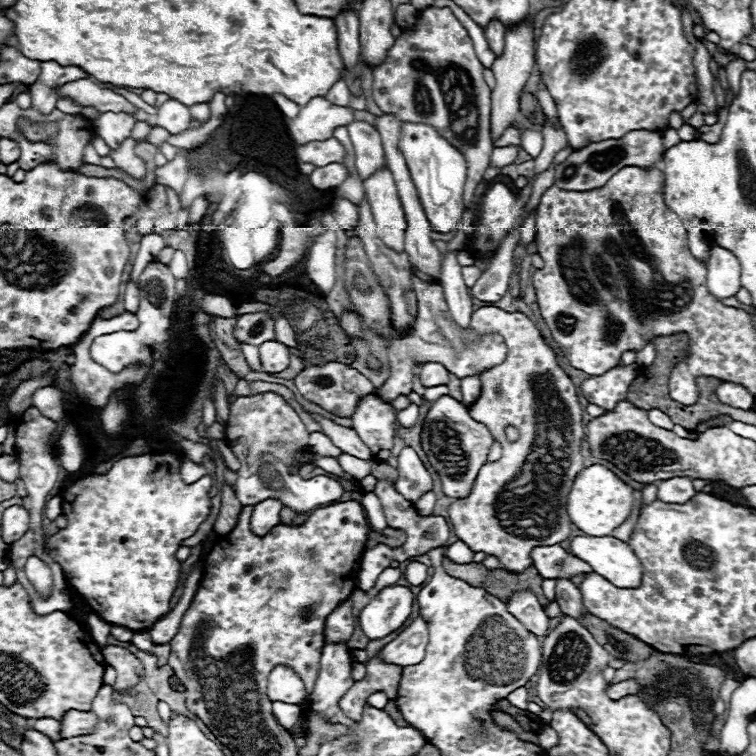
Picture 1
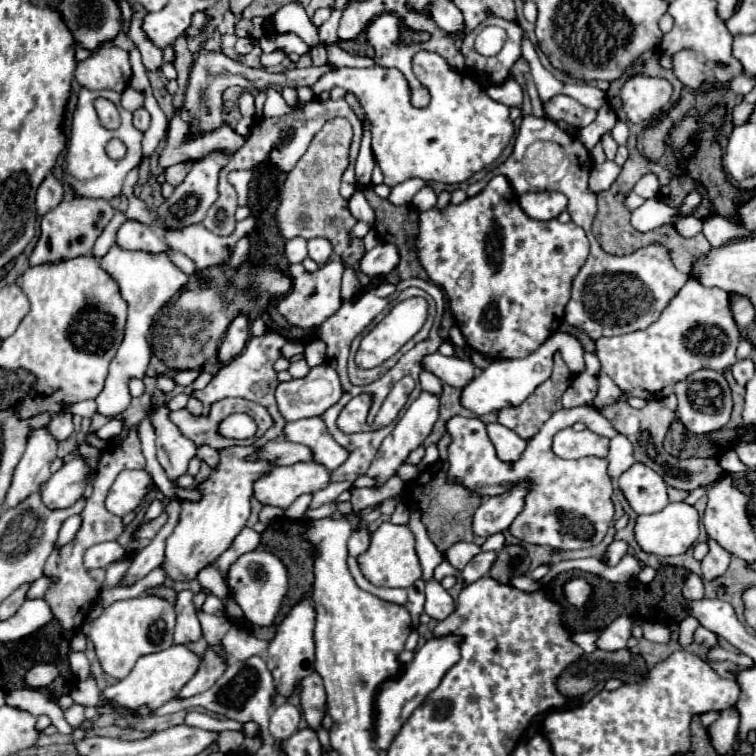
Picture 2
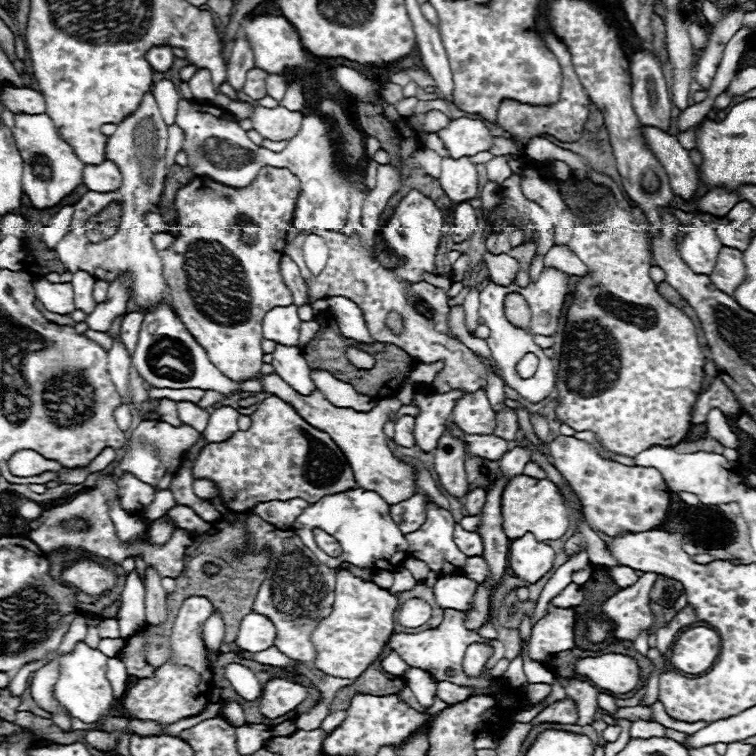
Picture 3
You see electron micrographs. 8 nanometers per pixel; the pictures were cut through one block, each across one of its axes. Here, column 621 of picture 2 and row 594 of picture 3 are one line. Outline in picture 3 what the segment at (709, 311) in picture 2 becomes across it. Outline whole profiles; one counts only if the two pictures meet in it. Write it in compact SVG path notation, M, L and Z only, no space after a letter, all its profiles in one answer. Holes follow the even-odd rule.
M340 568L336 572L334 594L336 600L332 614L318 624L316 632L312 632L312 642L318 652L318 658L312 666L338 678L354 680L384 652L394 630L398 596L390 596L388 590L382 590L374 582L364 582L362 578L356 578Z

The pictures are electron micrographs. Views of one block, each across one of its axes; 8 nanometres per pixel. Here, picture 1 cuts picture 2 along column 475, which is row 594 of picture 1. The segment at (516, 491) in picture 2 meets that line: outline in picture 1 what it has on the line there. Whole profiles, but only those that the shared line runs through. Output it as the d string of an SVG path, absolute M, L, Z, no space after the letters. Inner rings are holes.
M516 592L508 602L508 612L512 612L528 632L536 636L548 634L548 616L532 592Z

